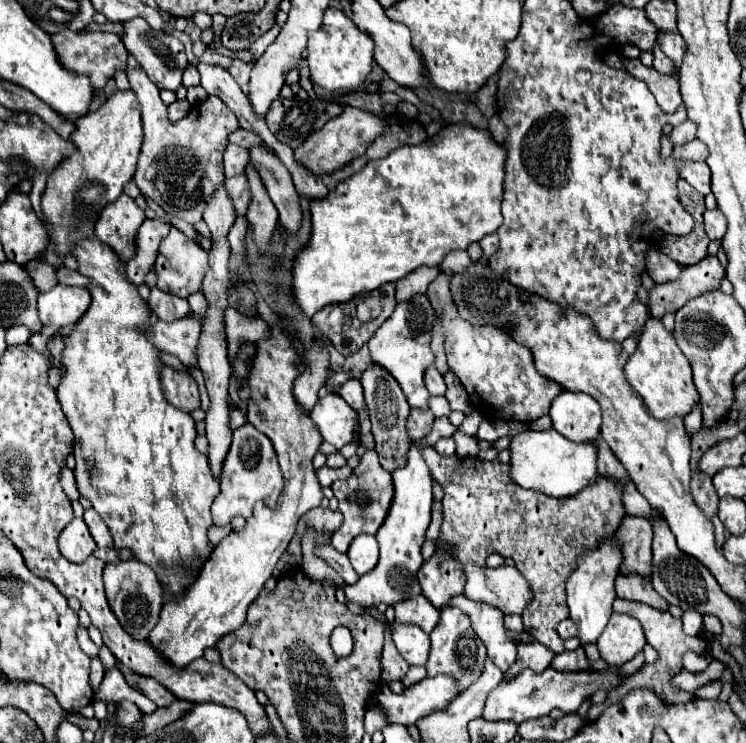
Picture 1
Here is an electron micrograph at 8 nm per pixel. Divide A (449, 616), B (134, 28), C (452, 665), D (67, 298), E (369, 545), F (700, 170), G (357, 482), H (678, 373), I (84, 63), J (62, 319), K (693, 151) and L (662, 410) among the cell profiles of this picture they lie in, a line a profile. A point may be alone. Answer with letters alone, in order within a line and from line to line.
A C
B
D J
E
F
G
H L
I
K

